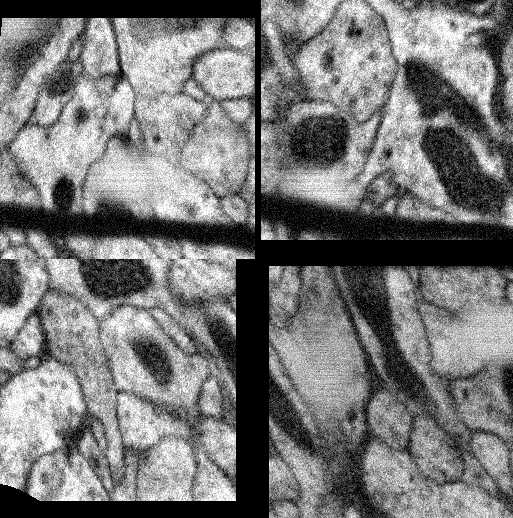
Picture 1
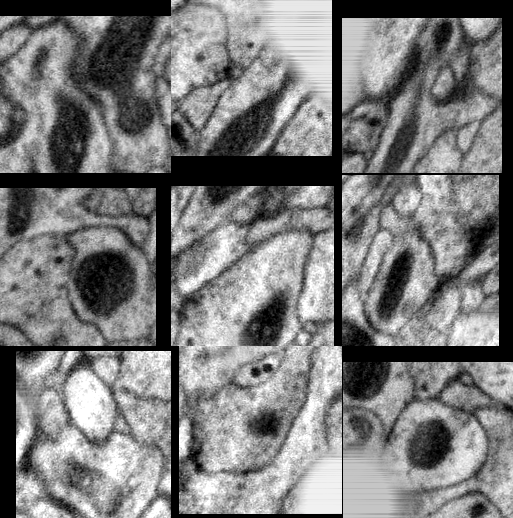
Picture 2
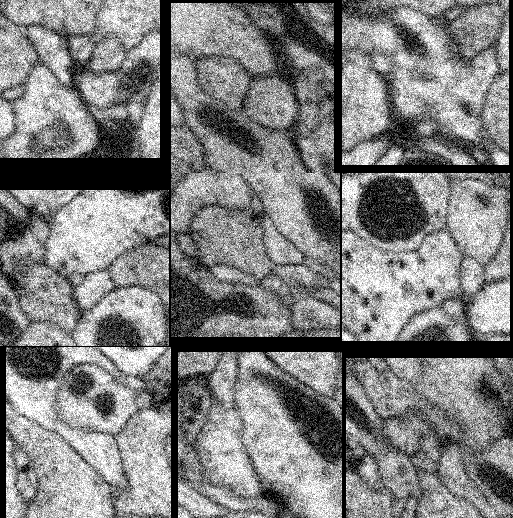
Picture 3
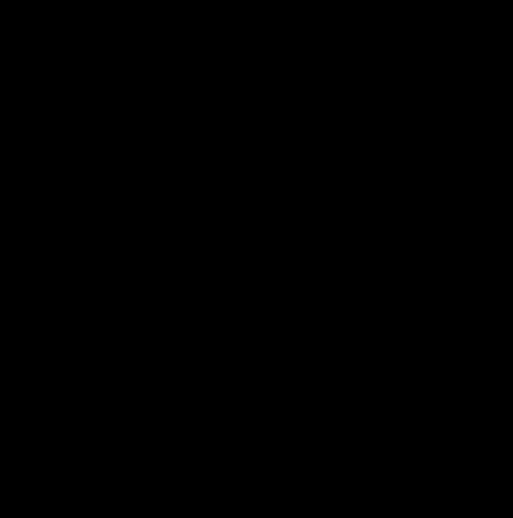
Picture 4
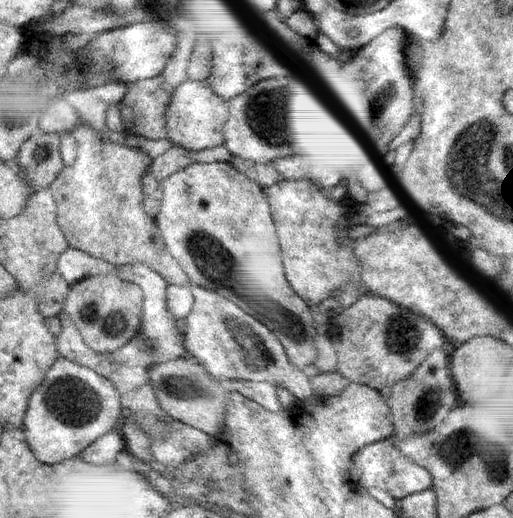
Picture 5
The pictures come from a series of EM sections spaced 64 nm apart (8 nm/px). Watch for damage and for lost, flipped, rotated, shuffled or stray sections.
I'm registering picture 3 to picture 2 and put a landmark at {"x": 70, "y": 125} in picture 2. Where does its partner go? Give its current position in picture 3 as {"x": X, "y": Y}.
{"x": 398, "y": 31}

